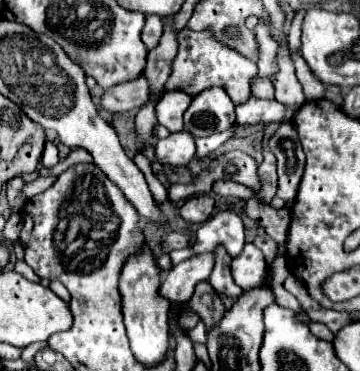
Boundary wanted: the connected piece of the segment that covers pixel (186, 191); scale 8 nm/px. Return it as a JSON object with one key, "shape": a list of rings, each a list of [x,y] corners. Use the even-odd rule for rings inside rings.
{"shape":[[[240,150],[226,152],[210,160],[208,166],[198,176],[194,176],[190,184],[172,184],[168,196],[172,202],[176,202],[176,200],[186,200],[192,196],[208,194],[212,190],[212,184],[218,180],[234,180],[258,192],[260,180],[258,180],[256,170],[258,166],[254,158],[248,156],[246,152],[240,152]]]}

